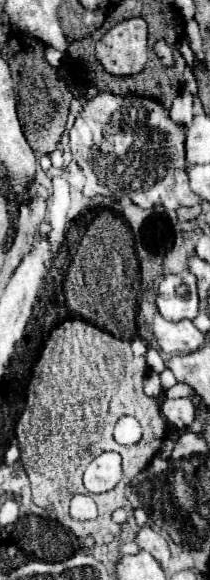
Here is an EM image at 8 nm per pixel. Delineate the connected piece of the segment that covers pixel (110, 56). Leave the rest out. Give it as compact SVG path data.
M139 17L121 21L95 46L104 69L117 76L133 75L147 63L147 23Z

